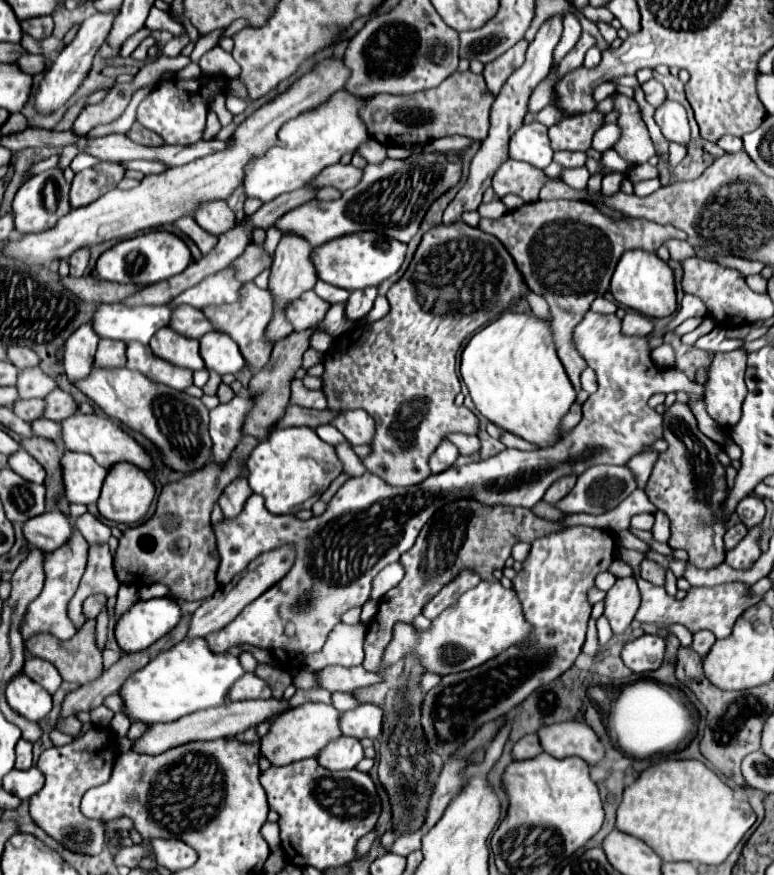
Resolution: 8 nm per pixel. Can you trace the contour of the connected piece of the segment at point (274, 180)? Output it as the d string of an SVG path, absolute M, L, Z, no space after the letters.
M340 90L334 92L320 106L302 112L300 116L292 118L286 126L282 126L282 130L278 132L282 146L270 148L262 158L248 164L244 178L246 196L270 202L284 192L292 192L312 182L326 166L338 164L344 154L354 154L370 138L366 124L362 124L364 120L360 118L364 100L366 98Z

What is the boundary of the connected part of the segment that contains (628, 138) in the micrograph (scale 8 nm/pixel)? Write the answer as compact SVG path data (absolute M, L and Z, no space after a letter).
M616 94L614 108L620 112L620 128L622 138L614 146L614 150L632 164L644 164L650 156L654 156L654 146L648 134L648 128L640 116L640 108L634 98Z

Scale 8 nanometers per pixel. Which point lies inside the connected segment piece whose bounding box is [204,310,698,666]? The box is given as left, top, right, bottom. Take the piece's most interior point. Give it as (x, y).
(291, 620)

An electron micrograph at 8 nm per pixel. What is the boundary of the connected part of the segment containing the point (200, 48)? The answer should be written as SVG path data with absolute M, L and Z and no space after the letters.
M214 32L212 36L201 36L196 42L194 52L192 52L190 58L201 58L210 48L214 48L220 34L222 34L222 32Z

